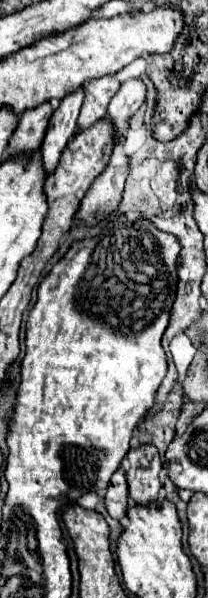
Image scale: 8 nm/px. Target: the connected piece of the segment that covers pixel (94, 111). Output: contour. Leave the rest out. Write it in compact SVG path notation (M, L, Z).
M114 75L88 81L88 85L84 89L84 103L82 103L78 125L76 125L76 135L82 133L84 129L92 127L96 121L104 119L104 111L110 103L112 95L118 91L118 87L120 85Z

